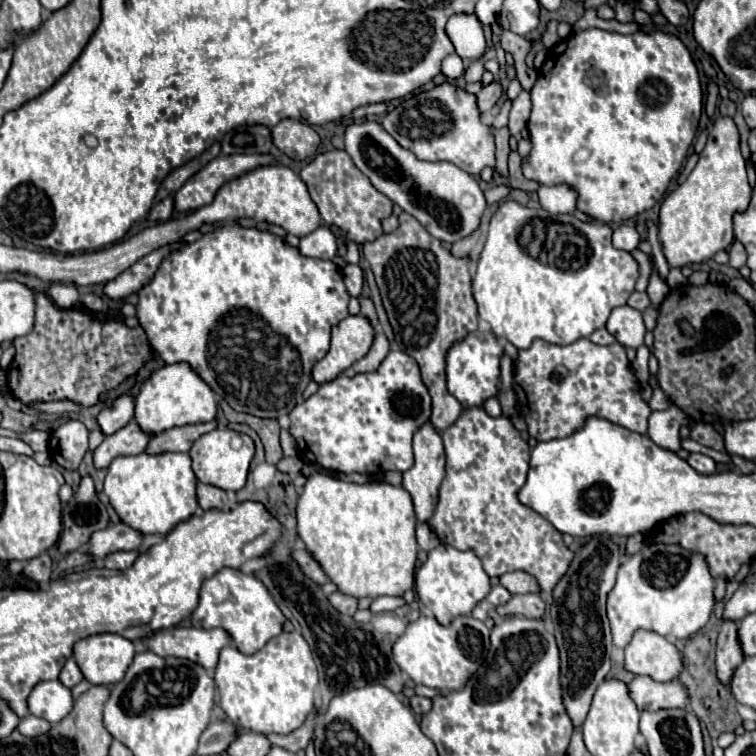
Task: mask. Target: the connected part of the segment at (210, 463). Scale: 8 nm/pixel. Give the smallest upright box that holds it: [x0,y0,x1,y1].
[190,429,254,491]

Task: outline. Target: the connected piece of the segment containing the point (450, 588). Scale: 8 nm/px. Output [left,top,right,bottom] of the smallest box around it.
[416,545,490,625]

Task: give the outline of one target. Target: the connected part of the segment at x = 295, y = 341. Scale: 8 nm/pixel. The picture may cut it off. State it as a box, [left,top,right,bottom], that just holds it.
[136,221,348,419]

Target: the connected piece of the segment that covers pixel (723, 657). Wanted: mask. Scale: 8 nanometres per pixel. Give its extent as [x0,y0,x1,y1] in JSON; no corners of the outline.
[716,621,744,683]

